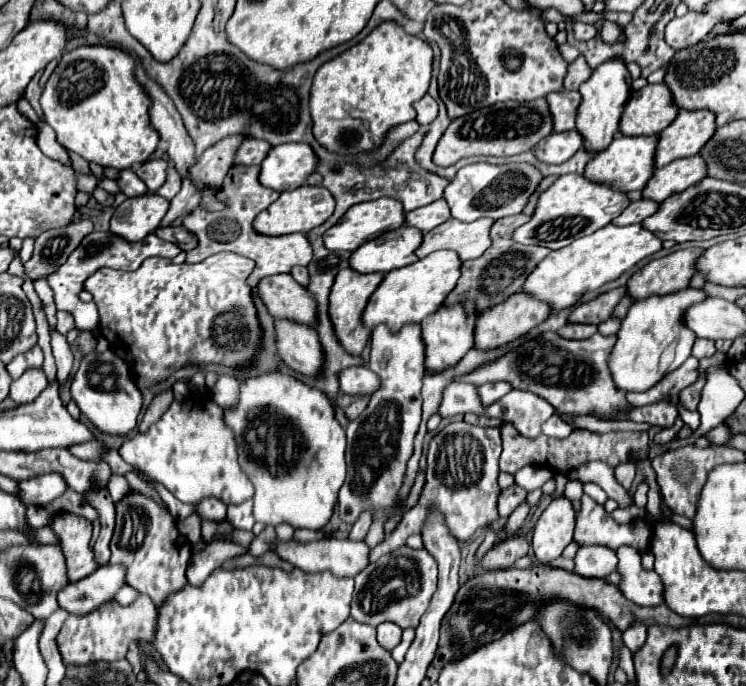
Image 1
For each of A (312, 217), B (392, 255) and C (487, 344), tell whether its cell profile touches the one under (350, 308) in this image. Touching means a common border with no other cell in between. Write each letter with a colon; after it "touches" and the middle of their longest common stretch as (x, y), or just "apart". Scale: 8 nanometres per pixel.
A: apart
B: touches (366, 273)
C: apart

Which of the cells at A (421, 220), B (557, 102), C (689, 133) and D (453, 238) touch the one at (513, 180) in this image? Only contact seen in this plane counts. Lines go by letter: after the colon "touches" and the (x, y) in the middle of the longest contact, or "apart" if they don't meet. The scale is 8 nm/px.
A: touches (447, 206)
B: apart
C: apart
D: touches (472, 220)

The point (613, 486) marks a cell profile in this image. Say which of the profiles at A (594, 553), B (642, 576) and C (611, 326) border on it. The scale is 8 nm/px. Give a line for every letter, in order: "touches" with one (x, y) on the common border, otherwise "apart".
A: apart
B: apart
C: apart

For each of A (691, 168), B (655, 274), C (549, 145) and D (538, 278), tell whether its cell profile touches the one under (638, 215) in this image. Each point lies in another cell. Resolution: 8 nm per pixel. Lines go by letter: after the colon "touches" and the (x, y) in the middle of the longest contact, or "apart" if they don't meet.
A: touches (651, 200)
B: apart
C: apart
D: touches (625, 225)

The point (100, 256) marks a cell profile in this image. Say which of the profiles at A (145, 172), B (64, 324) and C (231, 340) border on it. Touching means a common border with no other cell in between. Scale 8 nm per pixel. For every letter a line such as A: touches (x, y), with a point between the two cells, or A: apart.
A: apart
B: touches (70, 313)
C: touches (124, 270)

